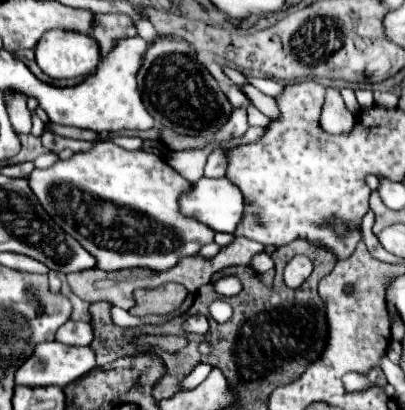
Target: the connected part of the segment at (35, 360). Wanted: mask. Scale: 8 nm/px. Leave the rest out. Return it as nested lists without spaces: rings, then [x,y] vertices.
[[[42,342],[36,346],[34,354],[18,368],[16,384],[24,386],[66,386],[76,378],[88,374],[96,368],[96,354],[88,346],[66,346],[60,342]]]

